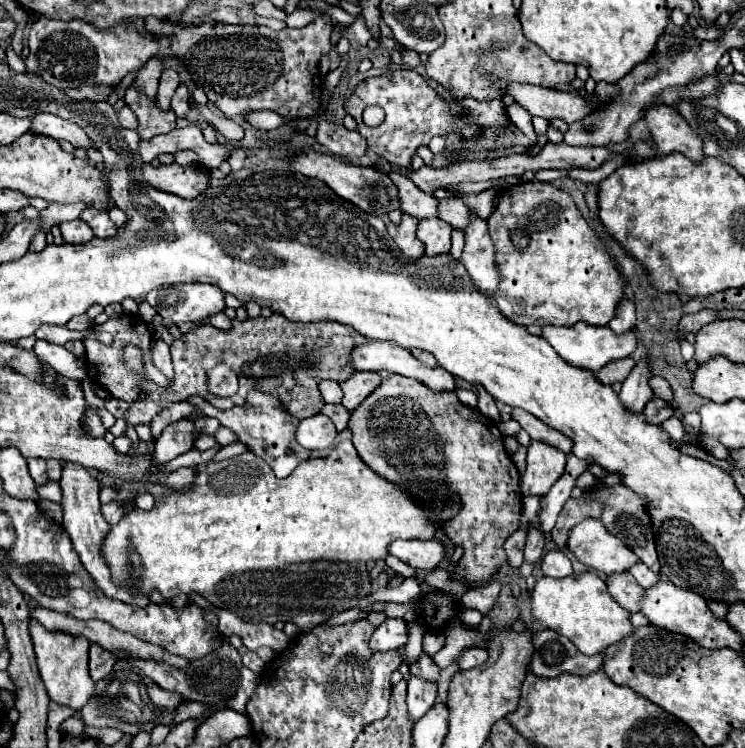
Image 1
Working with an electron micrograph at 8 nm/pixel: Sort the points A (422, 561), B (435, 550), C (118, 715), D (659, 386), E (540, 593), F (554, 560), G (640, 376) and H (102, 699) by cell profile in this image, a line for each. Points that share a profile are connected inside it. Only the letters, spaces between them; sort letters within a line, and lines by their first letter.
A B
C H
D
E
F
G

